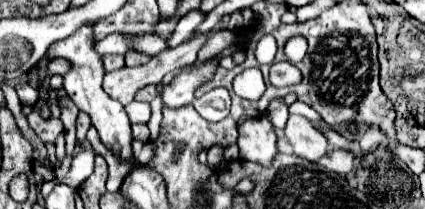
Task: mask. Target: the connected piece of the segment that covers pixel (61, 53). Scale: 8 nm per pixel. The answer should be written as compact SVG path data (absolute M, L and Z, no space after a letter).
M82 26L78 28L74 34L70 34L68 38L54 42L48 48L48 58L56 60L56 58L64 58L70 64L70 70L62 76L64 82L64 90L70 96L70 100L92 118L92 126L98 130L100 140L104 146L108 146L114 154L122 156L124 160L132 160L132 130L130 130L130 120L128 114L124 110L124 106L116 100L112 100L104 88L102 88L102 78L104 78L104 66L102 66L102 56L94 50L94 34L92 34L92 26Z

